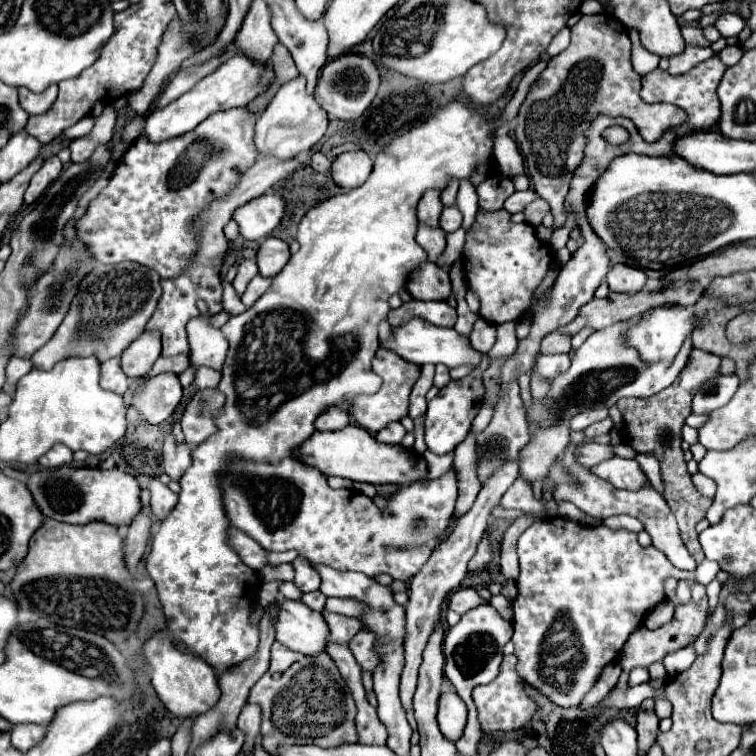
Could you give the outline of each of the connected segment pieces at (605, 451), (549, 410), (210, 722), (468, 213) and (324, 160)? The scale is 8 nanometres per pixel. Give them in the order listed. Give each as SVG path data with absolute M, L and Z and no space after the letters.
M586 443L582 449L576 449L576 461L584 467L594 467L598 461L612 457L612 445L598 445L598 443Z
M622 321L612 327L594 331L584 341L584 345L578 351L574 351L568 371L556 375L550 381L548 395L542 401L532 401L532 407L526 413L530 421L538 423L538 429L566 423L574 415L584 411L584 407L600 405L610 409L622 397L638 397L638 399L652 397L676 381L676 377L680 375L680 371L684 369L688 361L688 353L692 351L692 341L688 339L684 343L680 355L674 359L674 363L668 369L662 369L662 373L656 373L656 371L650 371L650 365L644 365L638 359L638 351L630 351L630 347L626 347L626 341L622 339L622 335L626 333L626 327L630 327L630 323L632 321Z
M276 601L264 607L264 615L262 615L262 619L260 619L260 645L258 645L256 657L254 657L252 661L242 663L238 669L232 669L232 671L222 673L222 677L218 679L218 681L220 681L220 689L222 689L222 697L220 697L220 701L218 701L216 707L212 707L210 711L198 715L198 719L196 719L196 723L194 723L194 743L192 743L192 747L190 747L190 755L194 753L194 749L196 749L204 739L208 739L210 735L214 735L216 731L220 731L220 729L232 729L232 727L236 725L236 719L238 719L242 707L246 705L248 691L250 691L252 685L268 671L270 647L272 647L272 643L276 641L276 631L274 631L274 625L272 625L272 623L274 623L274 617L276 617L276 609L278 609Z
M462 179L460 181L460 191L458 191L458 199L456 199L456 207L462 211L464 221L462 227L468 229L470 223L474 223L474 217L478 213L478 195L476 195L476 187L468 181Z
M316 151L316 153L312 153L312 169L314 171L320 171L320 173L328 173L330 171L330 165L332 165L332 161L324 155L324 153L320 153L320 151Z

